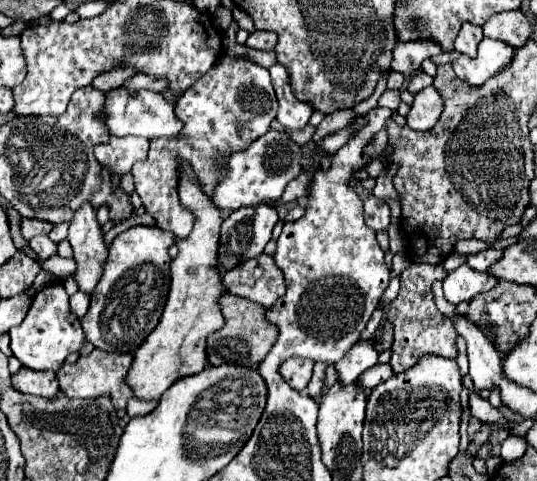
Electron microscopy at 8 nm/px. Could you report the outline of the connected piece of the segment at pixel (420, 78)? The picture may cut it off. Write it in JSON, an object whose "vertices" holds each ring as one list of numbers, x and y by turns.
{"vertices":[[419,72,417,76,413,76,411,80,409,80,409,84,407,84,407,90,411,92,411,94,417,94,421,88,425,88,425,86,431,86,433,84,433,78,429,76,429,74,425,74,425,72]]}

